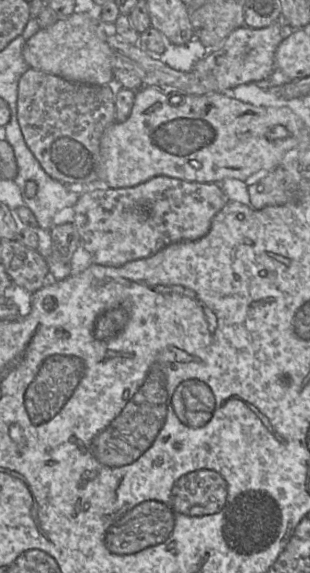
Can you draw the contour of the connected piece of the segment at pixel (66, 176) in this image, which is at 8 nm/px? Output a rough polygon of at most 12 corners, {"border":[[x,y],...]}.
{"border":[[30,68],[19,80],[28,148],[65,185],[98,180],[114,84]]}

